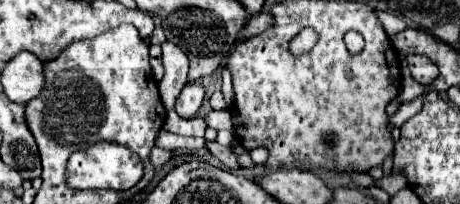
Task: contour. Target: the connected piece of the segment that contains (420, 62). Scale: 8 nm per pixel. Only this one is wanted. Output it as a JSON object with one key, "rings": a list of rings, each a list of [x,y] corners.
{"rings":[[[410,54],[410,56],[406,56],[406,60],[408,60],[408,66],[410,66],[412,78],[416,82],[420,82],[422,86],[426,86],[426,84],[432,84],[436,80],[438,66],[434,62],[430,62],[426,56]]]}

